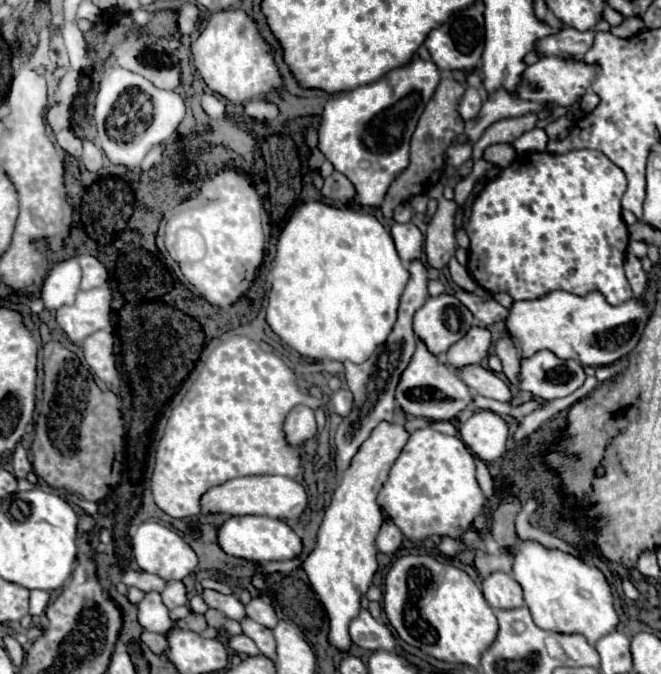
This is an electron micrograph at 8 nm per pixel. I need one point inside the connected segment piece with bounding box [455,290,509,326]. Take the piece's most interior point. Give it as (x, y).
(488, 312)

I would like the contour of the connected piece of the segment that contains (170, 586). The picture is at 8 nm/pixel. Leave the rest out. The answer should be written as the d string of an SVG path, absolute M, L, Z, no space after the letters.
M177 580L167 582L167 586L165 586L163 592L161 592L161 598L163 598L163 602L165 602L167 608L175 608L175 606L187 604L185 584L183 584L183 582L177 582Z

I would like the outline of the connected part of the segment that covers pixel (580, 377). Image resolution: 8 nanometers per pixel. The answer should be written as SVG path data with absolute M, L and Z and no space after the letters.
M543 350L527 360L521 360L521 378L521 390L551 402L581 388L587 374L579 362L563 362L549 350Z

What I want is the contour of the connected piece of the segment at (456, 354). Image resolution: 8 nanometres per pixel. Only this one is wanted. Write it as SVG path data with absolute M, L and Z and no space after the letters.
M471 326L471 332L467 332L467 336L463 336L463 340L455 342L445 358L451 366L461 368L465 364L475 364L481 362L491 350L491 332L483 326Z

